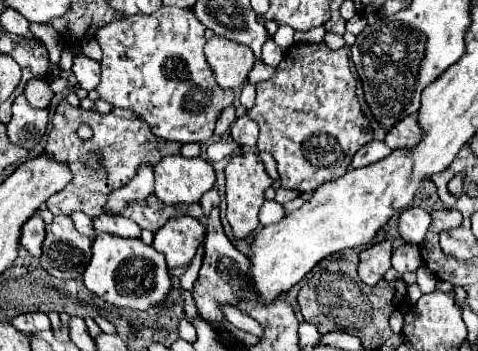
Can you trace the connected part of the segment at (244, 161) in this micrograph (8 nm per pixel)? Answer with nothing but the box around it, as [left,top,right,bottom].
[226,152,272,238]

